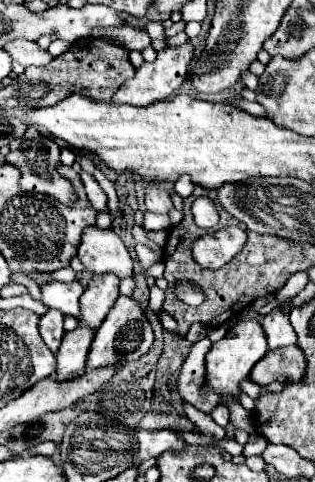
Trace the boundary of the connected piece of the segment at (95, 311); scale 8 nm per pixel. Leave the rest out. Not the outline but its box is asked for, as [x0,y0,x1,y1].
[80,277,118,329]

